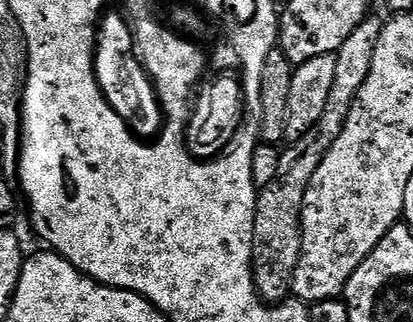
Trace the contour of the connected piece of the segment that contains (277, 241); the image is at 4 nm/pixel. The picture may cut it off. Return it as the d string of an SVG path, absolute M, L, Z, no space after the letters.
M365 16L364 22L357 27L354 35L342 43L336 52L334 63L334 85L330 87L330 97L326 99L326 109L322 119L302 135L302 139L291 142L288 150L276 165L276 174L268 186L259 190L254 215L254 243L252 244L252 282L261 301L279 303L289 296L292 287L292 272L300 258L300 208L306 191L312 182L314 171L326 159L334 139L342 135L342 127L348 118L350 107L356 101L366 75L370 75L370 63L374 63L374 47L384 30L385 18Z

